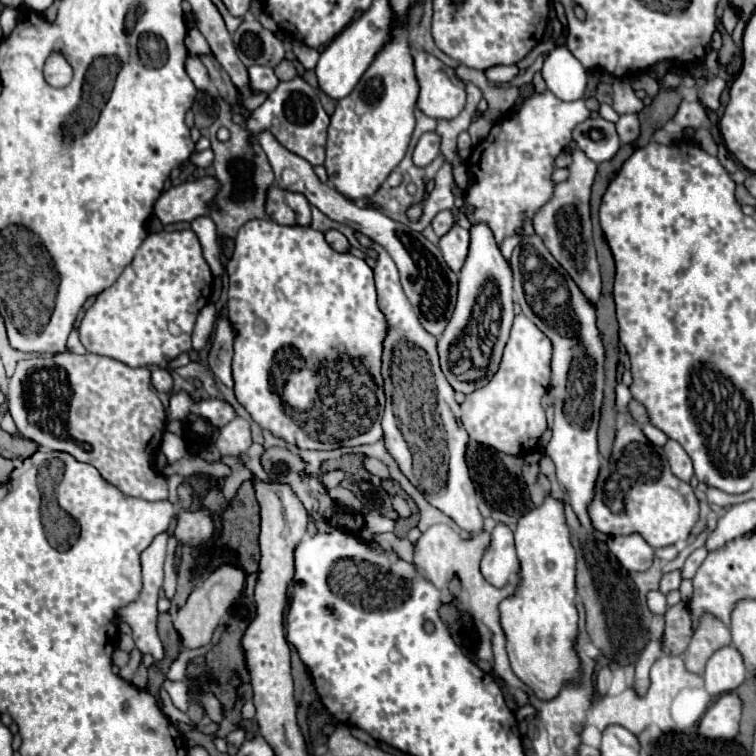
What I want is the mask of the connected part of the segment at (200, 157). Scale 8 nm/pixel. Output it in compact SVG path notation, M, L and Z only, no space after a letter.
M211 148L202 152L194 152L191 157L189 157L190 163L199 168L209 167L212 164L213 159L214 153Z

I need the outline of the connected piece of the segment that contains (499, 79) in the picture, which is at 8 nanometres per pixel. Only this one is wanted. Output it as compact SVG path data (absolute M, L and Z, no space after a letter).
M495 65L495 67L487 69L485 75L491 83L505 85L505 83L511 83L519 75L519 67L517 65Z

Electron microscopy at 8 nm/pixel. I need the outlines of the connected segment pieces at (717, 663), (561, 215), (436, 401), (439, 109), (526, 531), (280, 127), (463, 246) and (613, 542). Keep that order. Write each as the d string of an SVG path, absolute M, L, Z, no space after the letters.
M733 645L717 649L705 665L705 687L711 697L735 691L745 679L747 667L743 665L743 655Z
M575 149L573 163L567 169L569 169L569 177L563 183L555 185L553 197L547 201L547 205L543 205L543 209L539 209L539 213L535 213L533 225L535 225L535 233L543 237L551 255L579 285L587 301L597 303L601 295L601 275L599 275L599 263L597 263L597 255L593 247L591 215L589 215L589 195L591 195L595 173L597 173L597 165L583 151Z
M355 231L357 241L363 249L375 249L377 251L377 265L373 267L375 275L375 287L377 287L377 305L383 311L387 319L387 337L383 341L383 389L385 389L385 413L383 413L383 441L387 453L395 459L401 473L415 485L423 497L437 509L441 509L445 515L449 515L465 533L479 533L483 529L483 517L477 509L477 489L471 481L467 463L465 463L465 451L469 443L469 435L461 425L459 419L459 405L453 401L455 391L441 373L439 357L437 357L437 339L423 329L419 319L415 317L415 311L411 303L407 301L403 287L399 283L399 271L395 263L391 261L389 253L371 241L367 235Z
M421 51L413 55L421 85L417 107L435 119L455 119L465 107L465 83L437 57Z
M545 495L543 503L533 507L531 511L527 511L525 515L521 515L521 519L517 521L517 529L515 529L515 545L517 545L517 555L519 555L519 561L521 561L521 573L519 573L519 583L517 583L517 593L509 599L505 599L499 609L501 609L501 625L503 625L503 631L507 635L507 653L509 653L509 661L511 661L511 667L515 671L515 675L527 683L535 695L539 699L551 699L555 697L561 687L565 683L573 683L577 681L579 677L579 657L573 649L573 643L575 643L575 637L577 637L577 609L573 605L573 597L575 597L575 549L573 549L573 543L571 543L571 529L565 521L565 499L555 499L553 495Z
M301 77L279 83L273 93L267 95L265 103L257 107L251 117L245 121L245 127L251 137L257 137L263 131L273 133L273 137L291 153L307 159L311 165L323 165L325 161L325 141L329 115L323 111L319 95L311 89Z
M455 223L439 241L439 247L443 251L443 257L447 265L459 273L459 269L465 263L467 251L469 251L469 231L463 229L459 223Z
M637 533L625 537L611 537L607 539L607 547L629 573L647 571L655 559L655 549L649 547L647 541Z

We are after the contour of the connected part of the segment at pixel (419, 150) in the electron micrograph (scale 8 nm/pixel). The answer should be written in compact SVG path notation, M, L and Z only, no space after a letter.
M434 132L431 134L423 134L416 147L415 153L413 153L413 161L415 165L419 167L425 167L429 165L437 155L440 154L440 137Z

